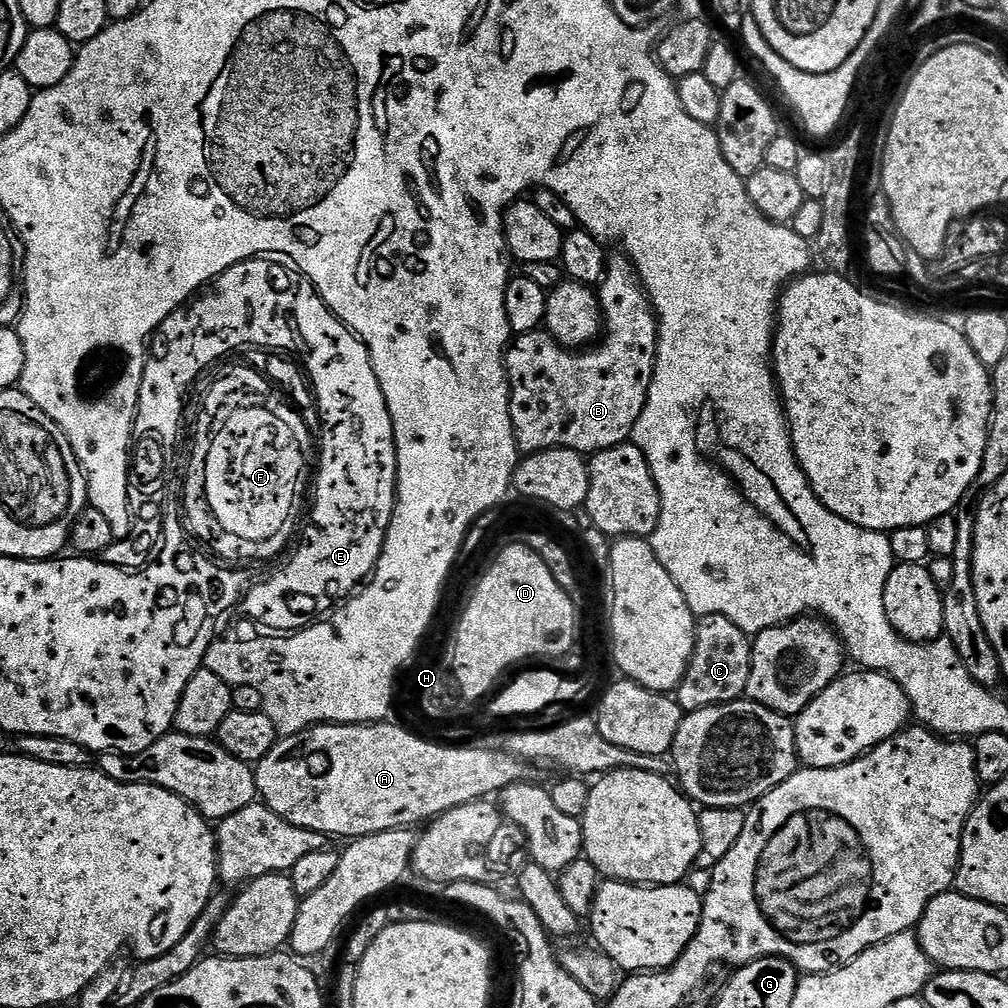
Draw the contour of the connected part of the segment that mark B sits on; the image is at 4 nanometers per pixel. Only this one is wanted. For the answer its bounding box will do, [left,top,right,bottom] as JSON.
[506,255,660,454]

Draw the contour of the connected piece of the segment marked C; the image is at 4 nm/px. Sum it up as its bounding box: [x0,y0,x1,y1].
[674,614,752,714]

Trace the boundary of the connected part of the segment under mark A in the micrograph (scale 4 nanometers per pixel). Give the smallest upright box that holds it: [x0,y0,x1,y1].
[255,723,529,838]

